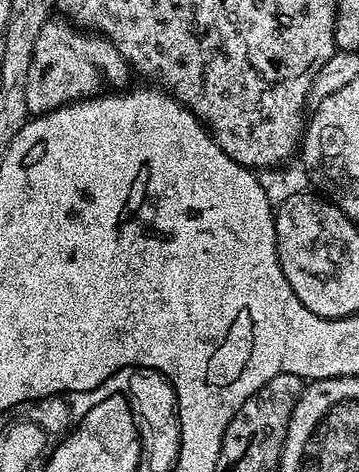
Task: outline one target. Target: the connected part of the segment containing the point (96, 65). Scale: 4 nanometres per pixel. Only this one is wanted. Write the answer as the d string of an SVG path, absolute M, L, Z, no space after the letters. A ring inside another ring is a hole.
M48 18L45 26L41 26L37 46L33 46L33 62L29 62L29 79L25 81L25 102L28 113L32 117L43 116L46 112L52 112L67 104L73 104L77 100L86 100L96 95L95 79L98 76L108 84L108 89L123 90L128 87L129 65L127 59L117 50L117 46L113 46L113 42L90 31L80 30L66 19L55 19Z

